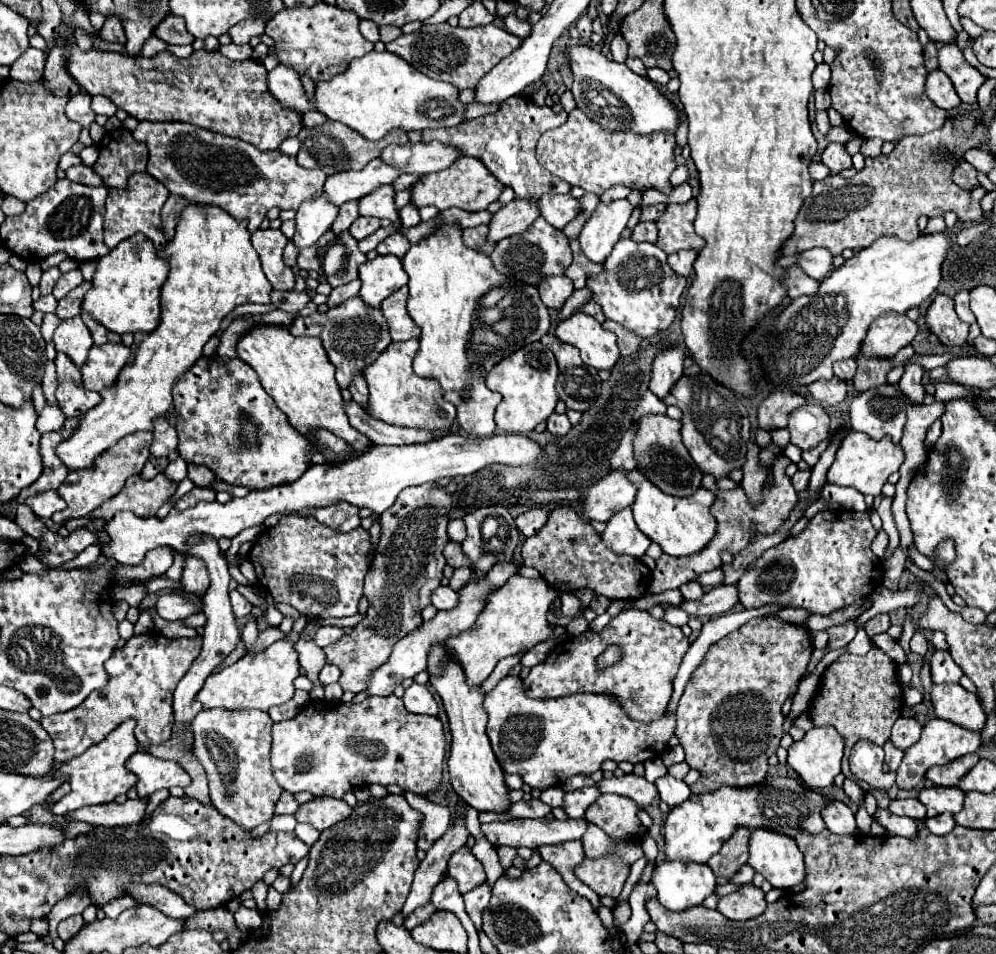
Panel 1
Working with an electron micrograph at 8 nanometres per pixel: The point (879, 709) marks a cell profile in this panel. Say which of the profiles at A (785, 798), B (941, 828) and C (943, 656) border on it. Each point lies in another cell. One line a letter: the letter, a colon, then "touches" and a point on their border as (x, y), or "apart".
A: apart
B: apart
C: apart

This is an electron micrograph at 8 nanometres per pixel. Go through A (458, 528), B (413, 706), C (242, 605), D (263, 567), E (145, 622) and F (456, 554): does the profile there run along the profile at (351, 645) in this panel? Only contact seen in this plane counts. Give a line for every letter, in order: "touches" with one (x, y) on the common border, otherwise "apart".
A: touches (446, 531)
B: apart
C: apart
D: touches (366, 572)
E: apart
F: touches (443, 553)

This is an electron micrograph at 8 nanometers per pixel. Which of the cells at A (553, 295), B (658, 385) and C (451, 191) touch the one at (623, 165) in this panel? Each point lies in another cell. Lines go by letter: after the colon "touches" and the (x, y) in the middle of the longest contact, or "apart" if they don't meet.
A: apart
B: apart
C: apart

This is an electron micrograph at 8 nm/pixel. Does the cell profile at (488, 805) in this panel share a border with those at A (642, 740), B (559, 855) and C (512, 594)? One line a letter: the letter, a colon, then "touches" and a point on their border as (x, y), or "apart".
A: touches (488, 736)
B: apart
C: touches (460, 667)

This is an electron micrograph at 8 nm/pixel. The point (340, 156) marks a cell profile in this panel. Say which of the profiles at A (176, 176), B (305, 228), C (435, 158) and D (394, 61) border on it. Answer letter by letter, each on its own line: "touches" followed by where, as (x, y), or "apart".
A: touches (309, 168)
B: apart
C: touches (382, 149)
D: touches (355, 131)

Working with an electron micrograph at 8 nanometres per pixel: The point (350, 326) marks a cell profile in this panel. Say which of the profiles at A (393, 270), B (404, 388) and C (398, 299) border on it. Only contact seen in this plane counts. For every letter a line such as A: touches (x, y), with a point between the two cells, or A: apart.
A: touches (366, 304)
B: touches (378, 356)
C: touches (387, 325)

